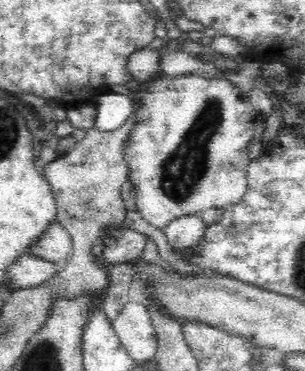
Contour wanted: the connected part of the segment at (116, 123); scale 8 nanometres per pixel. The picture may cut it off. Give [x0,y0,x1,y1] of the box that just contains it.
[94,91,137,131]

